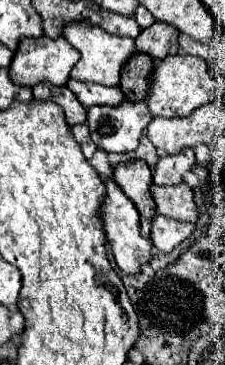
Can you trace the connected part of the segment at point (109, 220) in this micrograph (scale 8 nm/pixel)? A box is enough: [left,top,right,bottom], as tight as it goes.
[99,179,151,273]

